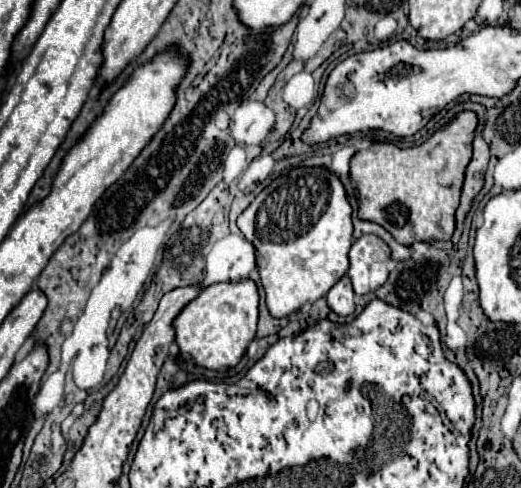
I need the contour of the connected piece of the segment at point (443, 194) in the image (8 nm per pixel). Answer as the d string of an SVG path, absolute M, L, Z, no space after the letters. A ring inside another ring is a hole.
M461 111L445 129L435 131L423 145L399 149L393 143L373 143L369 149L357 151L351 157L351 179L359 191L359 217L383 225L401 245L415 241L447 241L455 231L455 211L459 207L465 169L473 155L473 137L477 115Z

